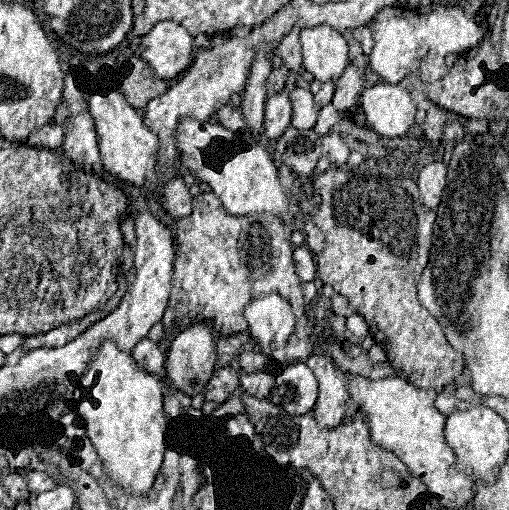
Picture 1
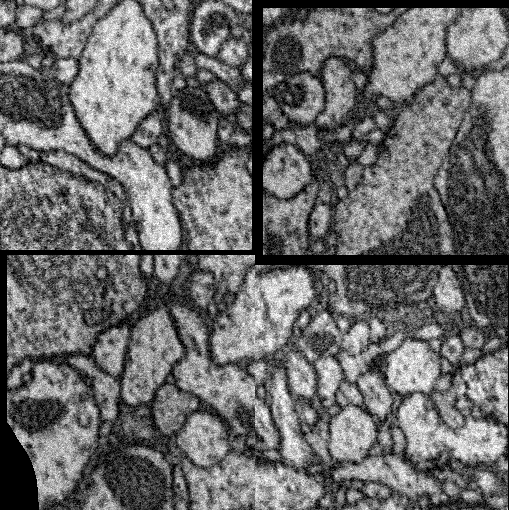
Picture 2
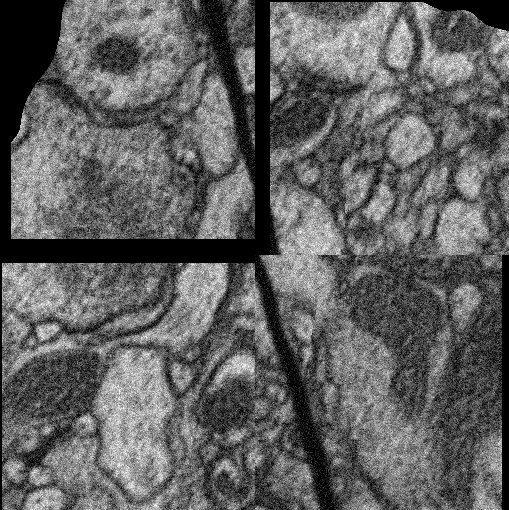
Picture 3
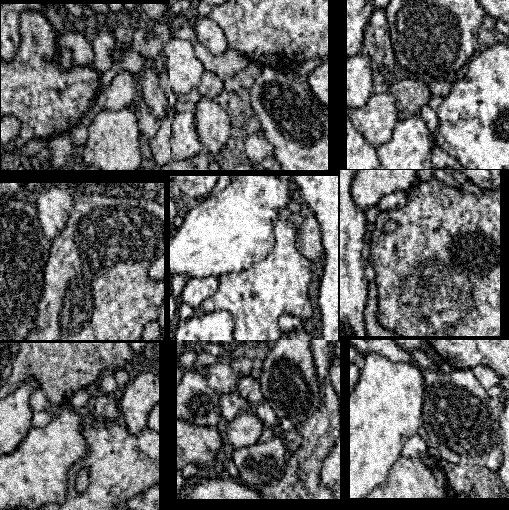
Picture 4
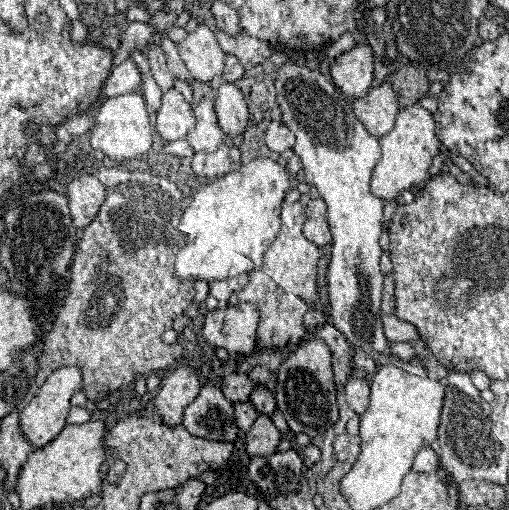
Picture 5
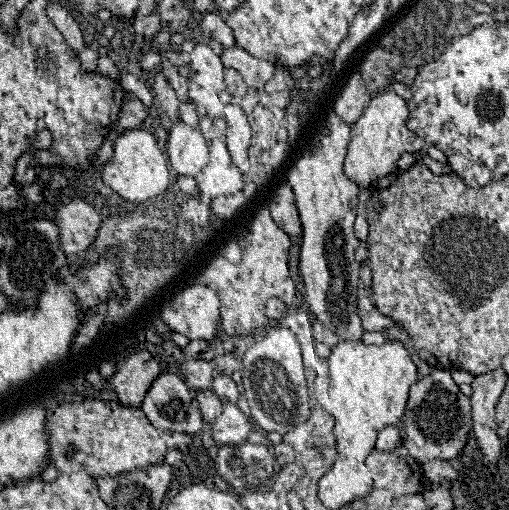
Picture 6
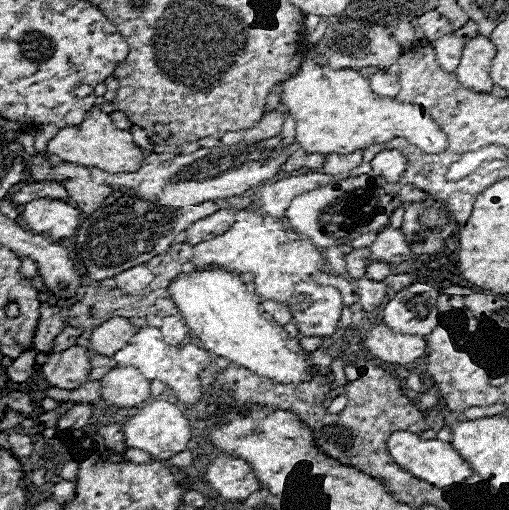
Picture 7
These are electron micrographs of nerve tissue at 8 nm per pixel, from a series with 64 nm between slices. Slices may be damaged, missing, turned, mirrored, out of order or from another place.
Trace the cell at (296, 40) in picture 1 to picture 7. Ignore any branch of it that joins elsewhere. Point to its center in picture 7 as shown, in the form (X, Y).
(52, 320)

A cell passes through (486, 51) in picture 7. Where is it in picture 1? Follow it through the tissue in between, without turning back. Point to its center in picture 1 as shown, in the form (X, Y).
(46, 509)

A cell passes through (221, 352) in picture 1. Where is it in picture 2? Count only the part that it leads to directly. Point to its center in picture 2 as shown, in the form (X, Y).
(231, 135)

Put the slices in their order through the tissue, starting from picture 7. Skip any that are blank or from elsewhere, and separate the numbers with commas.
7, 6, 5, 4, 3, 2, 1

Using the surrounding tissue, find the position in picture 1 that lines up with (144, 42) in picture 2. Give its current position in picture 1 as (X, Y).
(154, 444)

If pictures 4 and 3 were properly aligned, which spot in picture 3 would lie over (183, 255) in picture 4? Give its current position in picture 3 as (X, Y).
(327, 316)

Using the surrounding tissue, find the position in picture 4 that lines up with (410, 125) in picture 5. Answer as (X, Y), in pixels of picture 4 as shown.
(408, 133)

